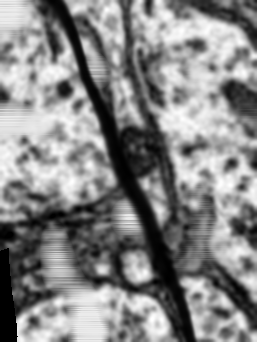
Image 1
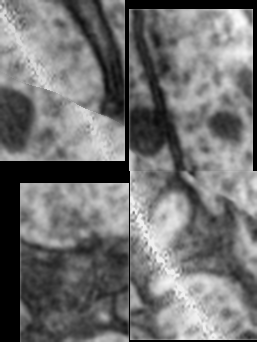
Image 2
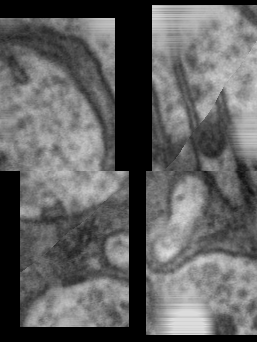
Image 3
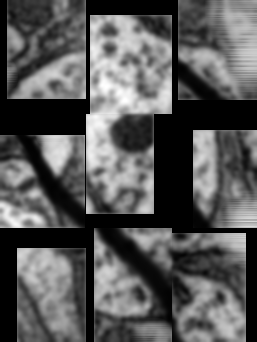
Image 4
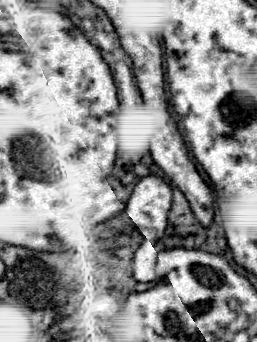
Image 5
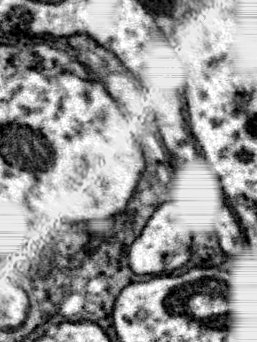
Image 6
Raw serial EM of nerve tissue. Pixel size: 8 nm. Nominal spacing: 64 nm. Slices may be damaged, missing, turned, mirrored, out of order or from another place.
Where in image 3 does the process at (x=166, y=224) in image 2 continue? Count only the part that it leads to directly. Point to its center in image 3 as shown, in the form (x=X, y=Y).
(x=189, y=198)

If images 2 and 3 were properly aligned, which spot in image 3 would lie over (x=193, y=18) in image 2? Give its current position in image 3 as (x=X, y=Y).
(x=230, y=42)

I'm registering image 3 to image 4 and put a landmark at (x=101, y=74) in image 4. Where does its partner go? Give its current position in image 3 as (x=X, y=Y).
(x=207, y=65)

